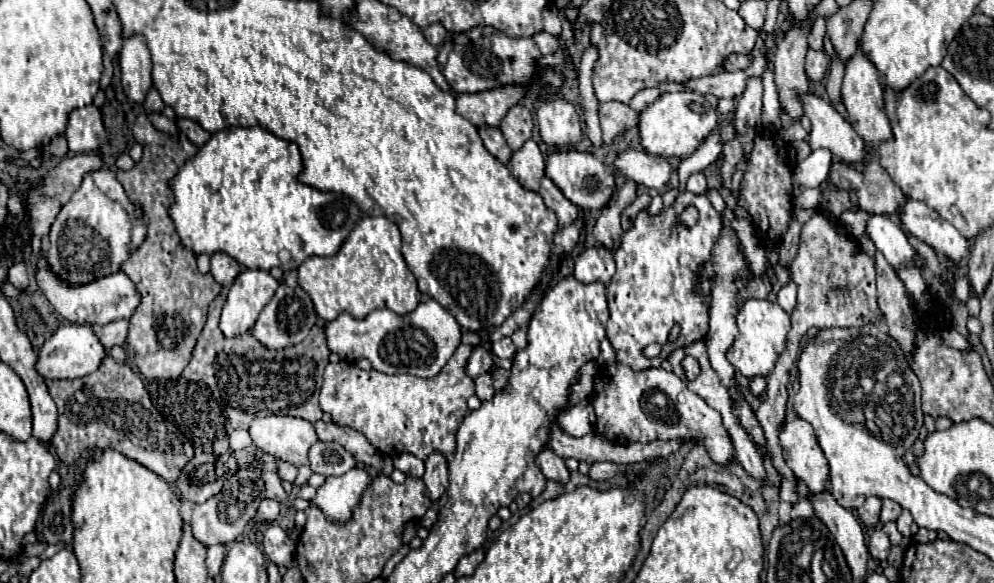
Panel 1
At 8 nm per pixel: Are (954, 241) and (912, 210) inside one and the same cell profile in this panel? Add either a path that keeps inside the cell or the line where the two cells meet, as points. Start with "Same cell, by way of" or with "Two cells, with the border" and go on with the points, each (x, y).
Same cell, by way of (956, 238), (931, 225), (912, 220)

